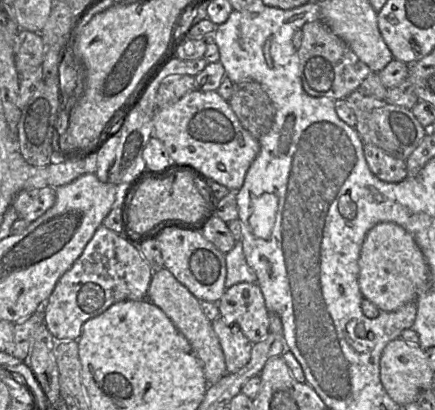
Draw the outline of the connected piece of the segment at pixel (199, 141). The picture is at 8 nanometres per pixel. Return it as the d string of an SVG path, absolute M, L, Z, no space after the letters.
M192 90L172 105L158 108L152 116L153 135L165 146L172 161L186 162L224 185L238 191L260 145L245 130L228 101L217 91Z

